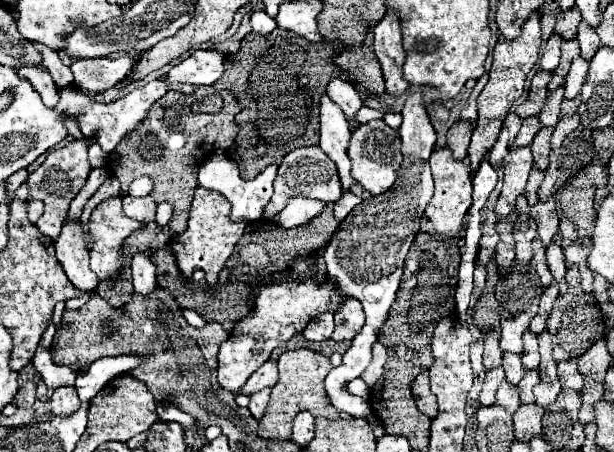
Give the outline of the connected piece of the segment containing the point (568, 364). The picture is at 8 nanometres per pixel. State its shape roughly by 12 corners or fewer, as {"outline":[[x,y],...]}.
{"outline":[[577,359],[557,362],[561,391],[579,393],[584,379]]}

